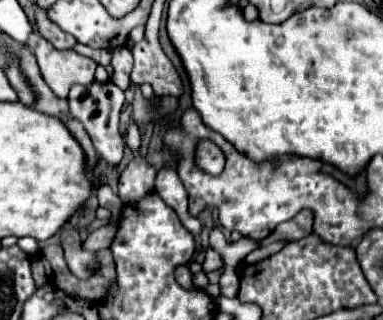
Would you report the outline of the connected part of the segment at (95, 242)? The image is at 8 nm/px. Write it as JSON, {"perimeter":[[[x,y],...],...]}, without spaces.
{"perimeter":[[[117,224],[102,226],[89,234],[83,242],[83,247],[87,248],[87,250],[95,251],[109,248],[114,240],[117,230]]]}

